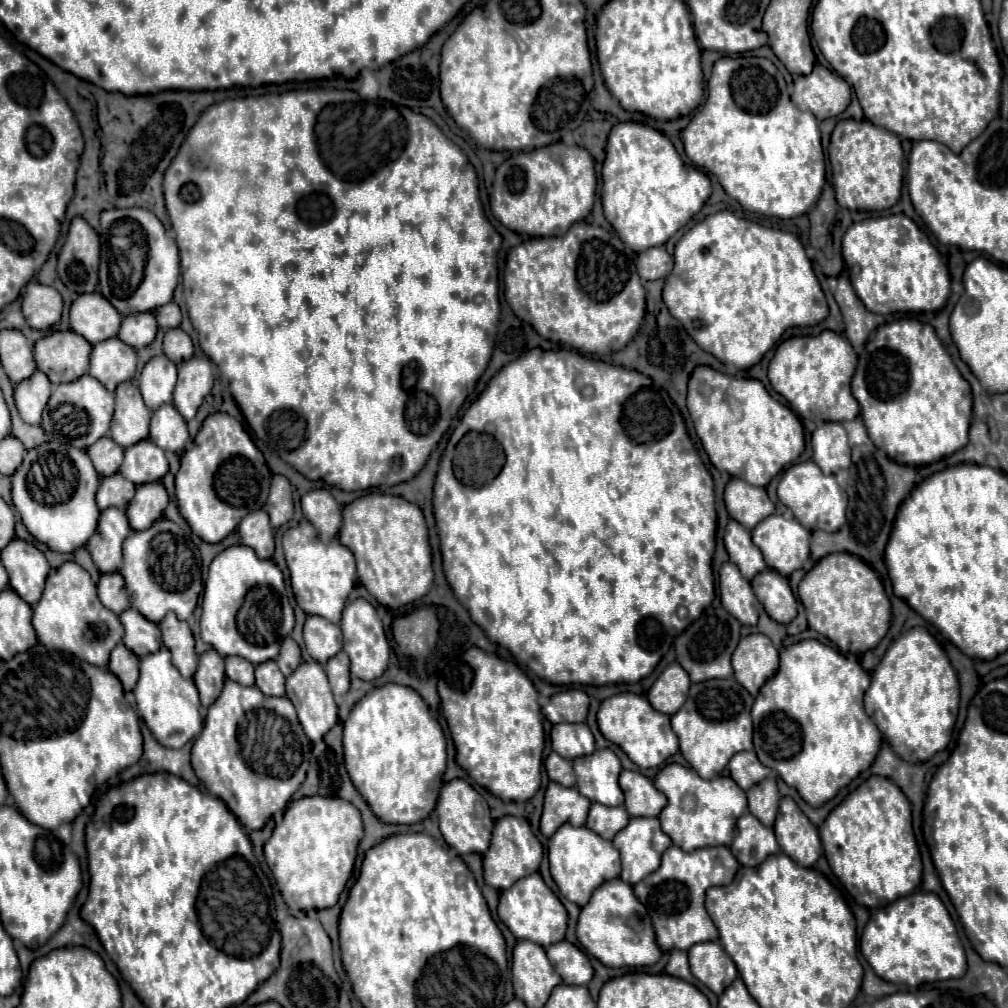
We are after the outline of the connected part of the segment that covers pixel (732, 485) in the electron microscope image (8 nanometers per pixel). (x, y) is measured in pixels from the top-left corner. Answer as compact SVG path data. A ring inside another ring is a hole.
M732 478L726 484L724 502L730 518L748 530L752 530L760 520L774 514L774 504L770 502L766 490L752 486L740 478Z

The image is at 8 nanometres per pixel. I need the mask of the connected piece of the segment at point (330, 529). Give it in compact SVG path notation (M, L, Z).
M320 488L306 492L302 496L302 512L312 522L312 526L316 526L322 542L330 542L332 538L338 536L342 524L342 512L340 504L328 490Z

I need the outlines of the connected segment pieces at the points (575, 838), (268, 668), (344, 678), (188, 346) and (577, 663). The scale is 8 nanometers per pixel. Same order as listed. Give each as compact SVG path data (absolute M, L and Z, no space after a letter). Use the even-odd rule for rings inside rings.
M560 826L560 830L556 830L548 842L548 858L550 874L560 894L578 906L584 906L600 884L620 876L620 852L612 846L612 842L600 838L598 834L592 834L592 830L586 826Z
M274 660L256 666L256 688L266 696L284 696L284 676Z
M340 652L336 656L332 656L326 664L324 670L328 674L330 680L330 688L334 692L334 696L342 696L350 690L350 670L348 670L348 654Z
M172 328L172 330L168 330L168 332L164 334L164 354L166 354L172 362L176 362L176 364L192 358L194 346L192 346L190 336L188 336L182 328Z
M534 348L530 350L528 354L524 354L522 358L516 358L512 362L508 362L486 386L486 390L480 394L480 400L476 398L474 404L470 404L470 408L466 410L464 418L460 420L460 426L454 428L452 436L448 438L448 446L442 454L442 460L440 460L440 466L438 466L438 474L436 474L436 482L434 482L434 518L436 518L436 528L438 528L438 536L440 536L440 550L442 550L442 564L444 564L444 574L446 574L446 580L448 584L452 586L454 594L458 596L458 600L470 610L470 618L484 628L484 632L488 634L488 638L496 644L502 644L506 646L508 651L514 656L517 662L517 658L522 660L522 664L526 664L534 674L538 674L540 678L548 680L550 684L560 684L560 686L566 686L566 684L594 684L594 686L602 686L602 684L632 684L632 682L638 682L640 678L648 676L656 664L660 662L660 658L668 652L668 648L672 646L674 638L692 622L696 620L702 610L712 602L714 598L714 576L712 576L712 559L715 551L715 536L717 515L715 508L715 494L714 483L712 476L708 472L705 465L700 460L697 451L694 450L694 445L688 436L686 428L682 426L674 426L672 432L668 436L664 436L662 440L654 440L654 442L646 442L646 444L634 444L622 430L620 426L620 414L622 414L622 406L624 402L636 394L638 390L642 388L656 388L654 382L640 374L638 370L628 370L628 368L622 368L622 366L614 366L614 364L606 364L606 362L596 362L596 360L590 360L590 358L584 358L582 354L578 352L570 352L570 350L540 350L540 348ZM488 464L504 464L500 468L500 472L492 472L492 476L488 476ZM464 484L484 484L482 488L468 488Z

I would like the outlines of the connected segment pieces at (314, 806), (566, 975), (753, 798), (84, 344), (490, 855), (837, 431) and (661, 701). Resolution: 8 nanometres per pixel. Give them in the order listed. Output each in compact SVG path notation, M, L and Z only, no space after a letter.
M320 796L294 800L284 812L282 824L274 828L270 840L264 844L266 862L288 908L320 910L334 906L352 874L360 838L362 820L352 802Z
M560 940L548 946L546 954L564 984L588 984L590 982L592 964L588 956L574 944L570 944L568 940Z
M774 776L764 778L764 782L758 782L756 786L752 786L752 790L746 792L748 794L748 810L768 828L772 828L776 812L778 812L778 802L780 802L780 794L778 794L778 784Z
M56 330L34 344L36 366L52 384L70 382L86 374L90 352L92 344L72 330Z
M502 816L496 820L494 830L492 830L492 846L484 854L484 880L488 886L496 890L506 890L510 888L516 880L538 872L538 866L542 862L542 844L530 830L530 824L526 818L516 818L516 816Z
M824 422L812 432L812 460L824 474L834 474L850 466L848 448L848 436L840 422Z
M672 662L648 690L648 702L662 714L674 714L684 704L690 678L678 662Z

